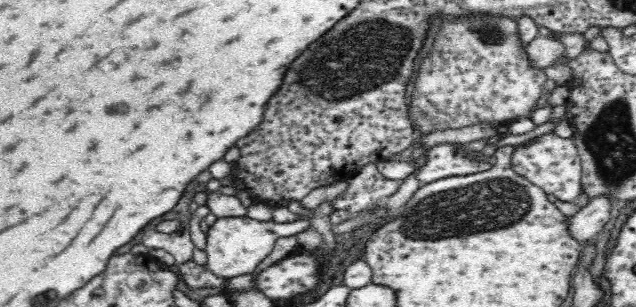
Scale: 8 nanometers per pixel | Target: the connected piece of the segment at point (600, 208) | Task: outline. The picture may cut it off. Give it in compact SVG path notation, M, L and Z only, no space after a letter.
M607 196L593 198L587 206L579 208L577 214L567 218L569 236L573 236L581 246L595 240L595 236L609 222L609 208L611 208L611 200L607 200Z

